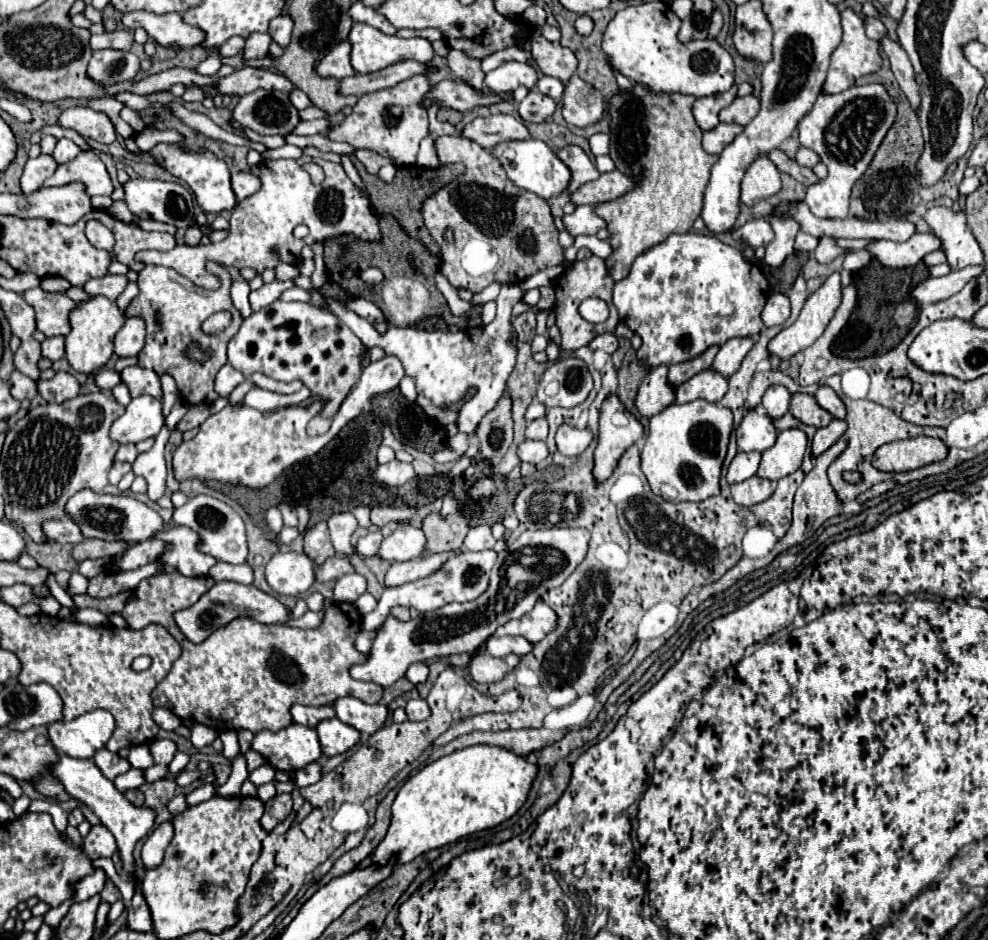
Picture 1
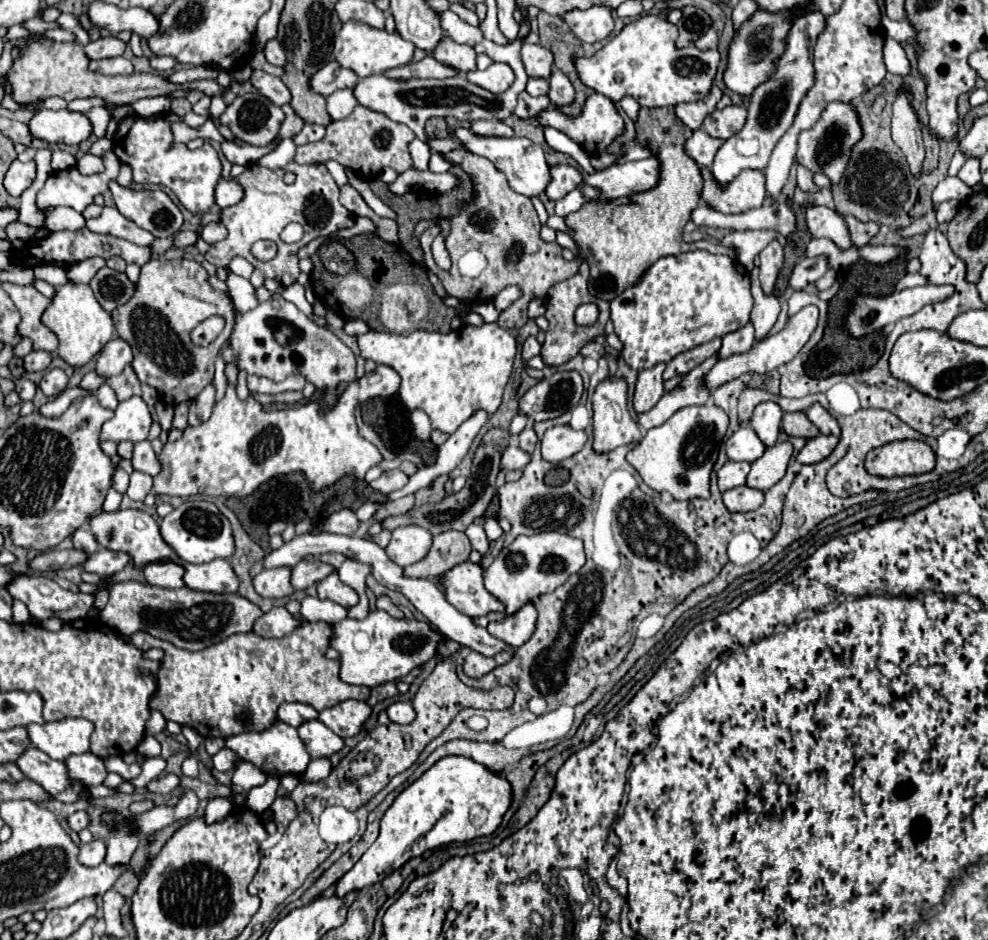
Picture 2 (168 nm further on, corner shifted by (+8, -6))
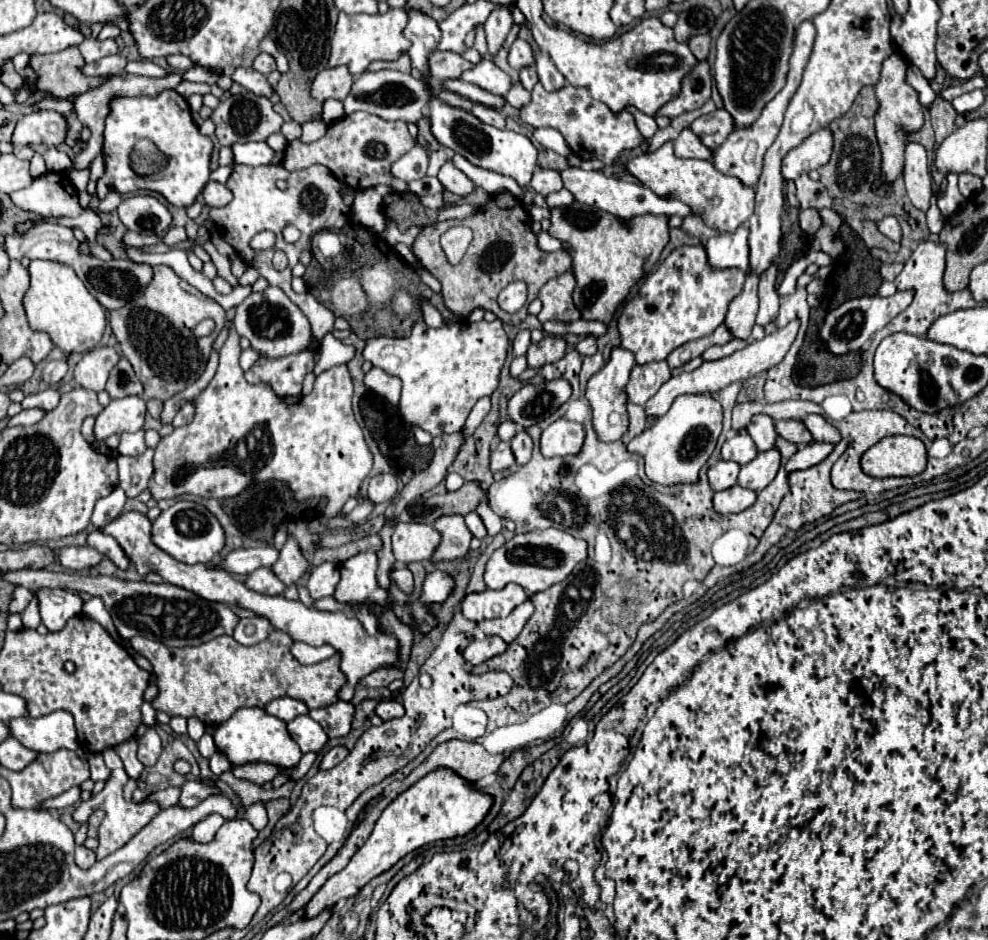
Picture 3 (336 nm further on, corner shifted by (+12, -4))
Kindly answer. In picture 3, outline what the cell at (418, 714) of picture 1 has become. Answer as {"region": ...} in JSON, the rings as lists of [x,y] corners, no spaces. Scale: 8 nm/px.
{"region":[[[380,701],[374,709],[374,713],[382,719],[382,721],[388,721],[388,719],[394,719],[394,717],[402,717],[404,715],[404,707],[400,701]]]}

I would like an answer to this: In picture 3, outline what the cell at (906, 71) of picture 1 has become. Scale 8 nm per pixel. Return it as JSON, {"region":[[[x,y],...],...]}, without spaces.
{"region":[[[908,143],[908,147],[906,147],[904,181],[906,181],[906,191],[908,191],[912,205],[926,213],[934,191],[932,191],[932,179],[930,179],[926,151],[920,143]]]}

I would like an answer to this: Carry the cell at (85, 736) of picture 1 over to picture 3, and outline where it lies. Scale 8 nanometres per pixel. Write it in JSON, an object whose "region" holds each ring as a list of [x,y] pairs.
{"region":[[[54,711],[44,717],[18,717],[8,723],[10,735],[16,737],[26,749],[38,753],[52,753],[62,747],[76,749],[76,729],[72,723],[72,715],[68,711]]]}

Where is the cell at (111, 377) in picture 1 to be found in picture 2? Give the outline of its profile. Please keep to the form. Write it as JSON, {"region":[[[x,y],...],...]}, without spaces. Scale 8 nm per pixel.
{"region":[[[70,387],[70,389],[66,389],[60,397],[48,401],[46,405],[42,405],[42,407],[40,407],[40,413],[44,413],[46,417],[60,417],[60,413],[64,413],[74,399],[84,397],[84,395],[88,395],[88,393],[90,393],[90,391],[86,391],[86,389],[82,389],[82,387]]]}

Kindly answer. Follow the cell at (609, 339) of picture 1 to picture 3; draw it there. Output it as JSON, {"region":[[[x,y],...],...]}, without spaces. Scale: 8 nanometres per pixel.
{"region":[[[586,335],[578,345],[576,345],[580,355],[594,355],[596,353],[596,337],[594,335]]]}

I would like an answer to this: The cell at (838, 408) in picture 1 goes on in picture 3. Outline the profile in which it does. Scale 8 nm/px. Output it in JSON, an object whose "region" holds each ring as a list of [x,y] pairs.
{"region":[[[808,415],[806,419],[804,419],[804,425],[806,425],[806,429],[812,433],[812,437],[814,437],[814,441],[826,441],[826,443],[832,443],[832,445],[836,445],[836,443],[840,443],[840,431],[834,427],[834,425],[830,425],[824,417],[820,417],[820,415]]]}

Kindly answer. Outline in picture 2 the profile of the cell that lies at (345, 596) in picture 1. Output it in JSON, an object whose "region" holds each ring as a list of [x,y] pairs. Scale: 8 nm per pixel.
{"region":[[[332,573],[324,581],[320,581],[320,585],[318,585],[318,599],[330,599],[330,601],[350,609],[350,607],[354,607],[358,603],[360,597],[358,597],[358,593],[352,587],[344,585],[338,579],[336,573]]]}

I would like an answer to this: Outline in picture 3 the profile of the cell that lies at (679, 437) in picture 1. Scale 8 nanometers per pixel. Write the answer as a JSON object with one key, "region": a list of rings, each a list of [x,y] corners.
{"region":[[[678,395],[666,415],[662,415],[656,425],[642,431],[628,443],[628,451],[644,455],[646,475],[660,485],[694,483],[698,479],[700,467],[712,455],[718,435],[722,431],[722,407],[708,395]]]}

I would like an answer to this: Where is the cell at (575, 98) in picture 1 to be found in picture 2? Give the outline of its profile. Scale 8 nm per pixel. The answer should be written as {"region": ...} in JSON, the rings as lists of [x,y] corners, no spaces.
{"region":[[[554,69],[552,77],[550,77],[550,91],[548,91],[548,99],[556,105],[556,107],[566,107],[574,103],[574,89],[572,83],[568,81],[568,77]]]}

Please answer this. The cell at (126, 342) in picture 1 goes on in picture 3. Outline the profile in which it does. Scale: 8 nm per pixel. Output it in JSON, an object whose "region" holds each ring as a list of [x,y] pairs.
{"region":[[[96,347],[78,361],[74,369],[74,379],[80,387],[90,389],[90,391],[102,391],[108,379],[110,369],[118,363],[120,355],[112,347]]]}

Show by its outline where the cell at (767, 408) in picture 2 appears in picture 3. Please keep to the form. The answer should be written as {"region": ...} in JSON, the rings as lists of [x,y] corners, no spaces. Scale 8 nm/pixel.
{"region":[[[754,415],[746,427],[748,435],[754,439],[758,451],[768,451],[774,447],[776,441],[776,427],[768,415]]]}

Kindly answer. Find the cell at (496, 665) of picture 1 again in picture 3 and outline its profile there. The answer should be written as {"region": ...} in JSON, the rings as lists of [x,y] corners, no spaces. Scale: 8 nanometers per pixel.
{"region":[[[492,635],[492,637],[484,637],[484,639],[474,639],[466,651],[464,651],[464,659],[466,663],[470,665],[480,665],[484,663],[486,659],[494,657],[494,655],[500,655],[506,651],[506,643],[498,637],[498,635]]]}

